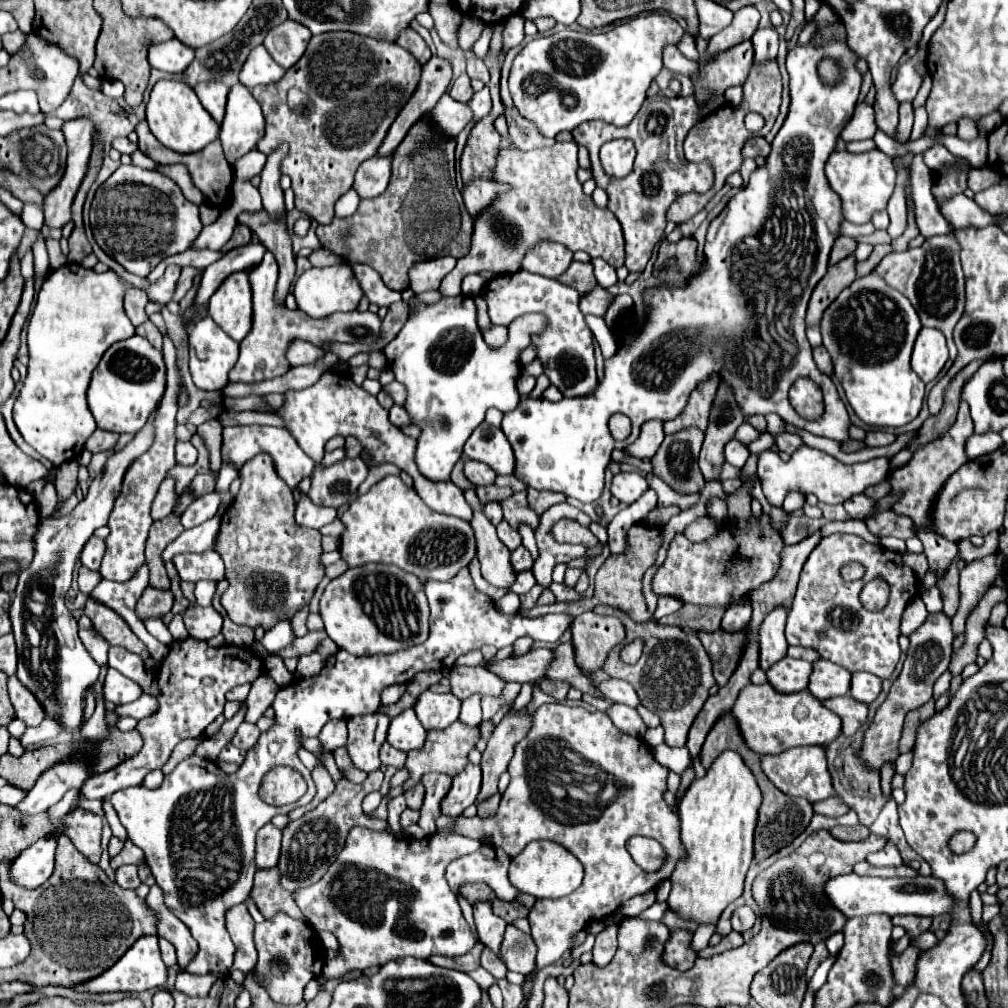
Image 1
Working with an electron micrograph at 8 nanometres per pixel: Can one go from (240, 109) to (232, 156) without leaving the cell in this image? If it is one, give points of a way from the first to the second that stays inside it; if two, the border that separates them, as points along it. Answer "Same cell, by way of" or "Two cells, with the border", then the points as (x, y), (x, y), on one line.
Same cell, by way of (240, 133)

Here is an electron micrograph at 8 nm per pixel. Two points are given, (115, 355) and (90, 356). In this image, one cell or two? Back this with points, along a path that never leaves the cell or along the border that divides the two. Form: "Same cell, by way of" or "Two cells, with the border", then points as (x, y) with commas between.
Two cells, with the border (98, 428), (87, 401), (87, 391), (89, 390), (93, 373), (101, 362), (105, 351), (111, 345), (114, 345), (117, 341), (130, 339), (135, 333)

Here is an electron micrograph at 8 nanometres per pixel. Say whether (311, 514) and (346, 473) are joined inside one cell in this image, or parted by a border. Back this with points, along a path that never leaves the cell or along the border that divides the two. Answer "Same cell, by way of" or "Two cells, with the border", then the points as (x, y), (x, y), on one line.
Two cells, with the border (307, 494), (309, 496), (309, 499), (315, 505), (333, 508), (337, 510)

